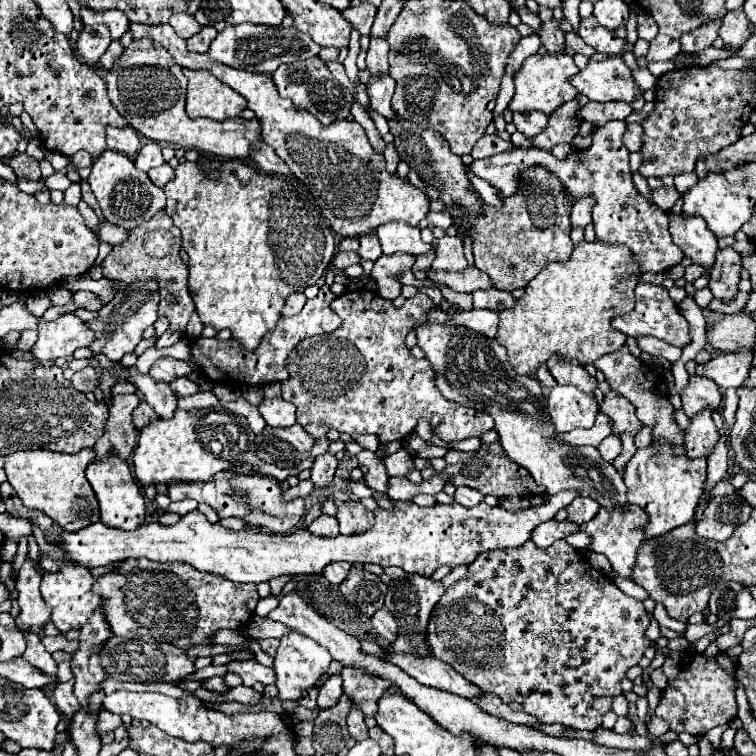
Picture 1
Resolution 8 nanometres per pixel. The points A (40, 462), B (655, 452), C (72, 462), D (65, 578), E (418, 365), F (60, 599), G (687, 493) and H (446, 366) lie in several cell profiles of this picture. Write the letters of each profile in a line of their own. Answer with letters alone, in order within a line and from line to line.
A C
B G
D F
E
H

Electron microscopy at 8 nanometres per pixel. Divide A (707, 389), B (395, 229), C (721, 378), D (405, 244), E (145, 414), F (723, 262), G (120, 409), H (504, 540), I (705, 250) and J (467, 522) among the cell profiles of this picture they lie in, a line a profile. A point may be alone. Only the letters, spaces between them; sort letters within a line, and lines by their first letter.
A
B D
C
E
F
G
H J
I

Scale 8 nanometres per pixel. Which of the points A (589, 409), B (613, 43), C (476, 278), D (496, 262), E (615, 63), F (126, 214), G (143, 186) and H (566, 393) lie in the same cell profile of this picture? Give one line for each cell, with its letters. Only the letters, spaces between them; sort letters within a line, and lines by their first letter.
A H
B
C
D
E
F G

